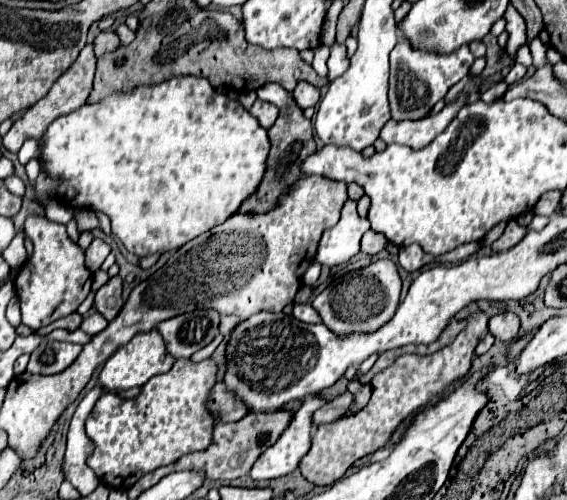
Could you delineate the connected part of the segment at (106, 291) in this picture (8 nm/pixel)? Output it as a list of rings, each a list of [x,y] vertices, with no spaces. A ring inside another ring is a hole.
[[[121,276],[109,278],[109,282],[97,290],[93,306],[107,320],[113,320],[119,314],[119,310],[123,306],[123,298],[121,298]]]

